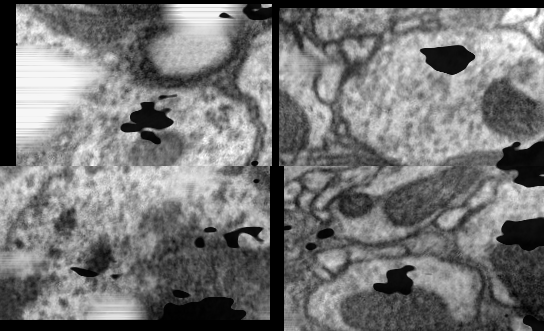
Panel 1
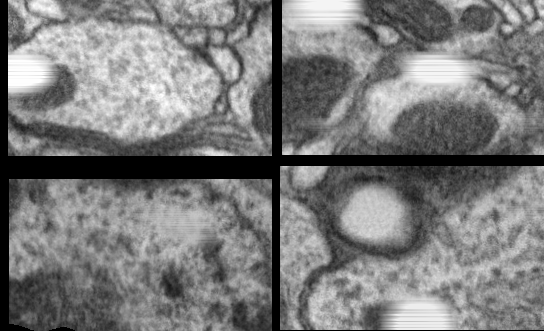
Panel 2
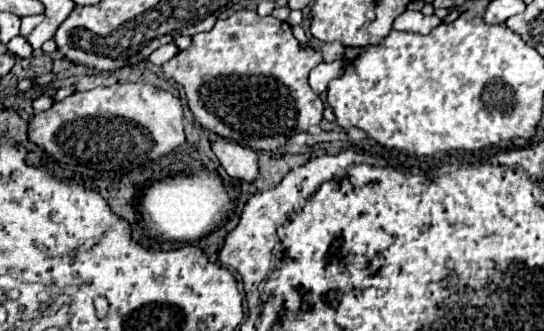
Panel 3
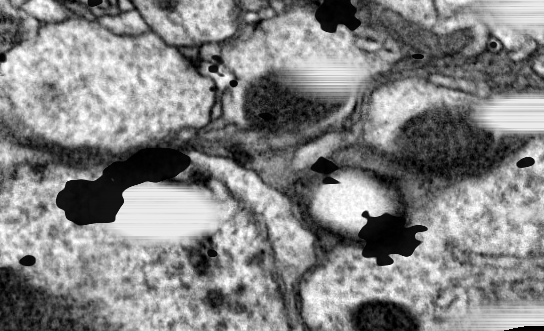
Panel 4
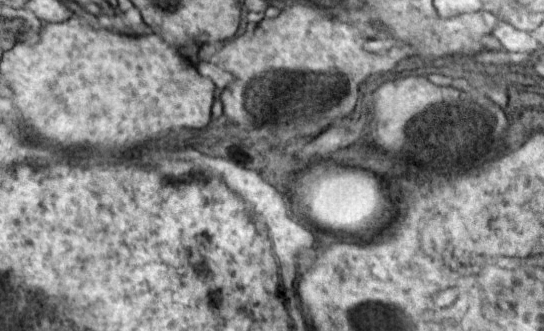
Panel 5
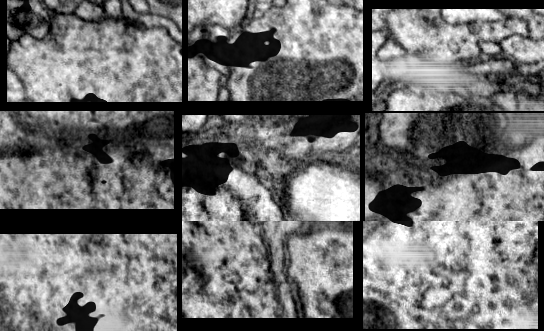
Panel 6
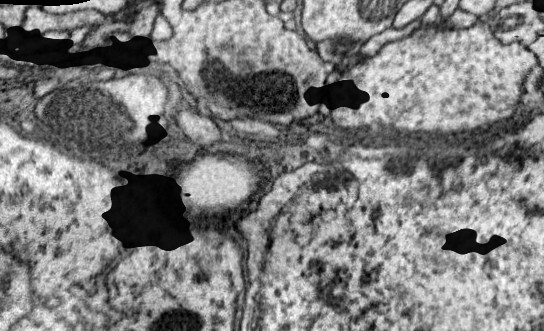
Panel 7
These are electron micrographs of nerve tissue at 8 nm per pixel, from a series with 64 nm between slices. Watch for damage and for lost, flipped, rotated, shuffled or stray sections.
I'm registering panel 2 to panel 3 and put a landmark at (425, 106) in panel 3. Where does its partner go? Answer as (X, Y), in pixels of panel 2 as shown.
(124, 94)

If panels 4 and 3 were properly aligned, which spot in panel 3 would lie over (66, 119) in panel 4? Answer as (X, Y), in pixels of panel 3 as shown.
(477, 119)

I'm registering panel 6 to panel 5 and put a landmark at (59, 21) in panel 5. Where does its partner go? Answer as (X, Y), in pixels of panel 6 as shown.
(65, 12)

